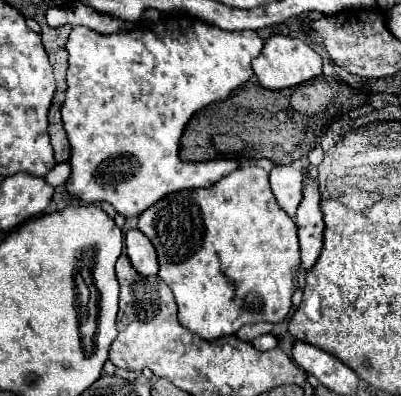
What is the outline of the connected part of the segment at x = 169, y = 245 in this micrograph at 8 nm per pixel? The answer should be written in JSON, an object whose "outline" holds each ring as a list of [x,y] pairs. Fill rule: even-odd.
{"outline":[[[242,167],[242,169],[236,169],[230,175],[222,177],[218,183],[214,183],[208,189],[192,189],[192,191],[172,193],[172,195],[164,197],[162,201],[154,203],[152,207],[148,207],[142,213],[142,217],[138,217],[138,229],[156,247],[158,261],[160,261],[160,273],[158,275],[172,289],[172,293],[176,297],[176,305],[178,305],[178,321],[190,333],[202,337],[204,341],[214,341],[214,339],[220,339],[220,337],[226,337],[226,335],[234,335],[244,325],[262,323],[262,321],[280,323],[288,315],[288,311],[292,307],[292,303],[290,303],[292,293],[298,289],[298,273],[300,273],[300,249],[298,249],[298,243],[296,243],[296,223],[278,207],[272,191],[270,191],[268,173],[264,169],[260,169],[260,167]]]}

